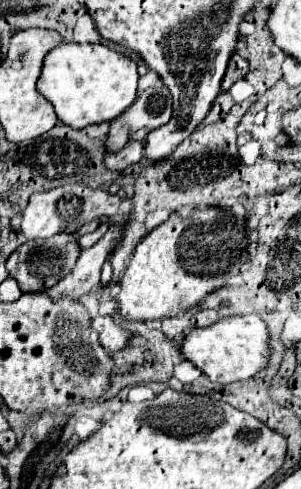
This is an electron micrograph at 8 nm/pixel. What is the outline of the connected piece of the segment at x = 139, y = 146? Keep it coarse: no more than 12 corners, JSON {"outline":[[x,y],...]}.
{"outline":[[129,141],[119,153],[107,153],[107,169],[123,173],[143,157],[143,141]]}

